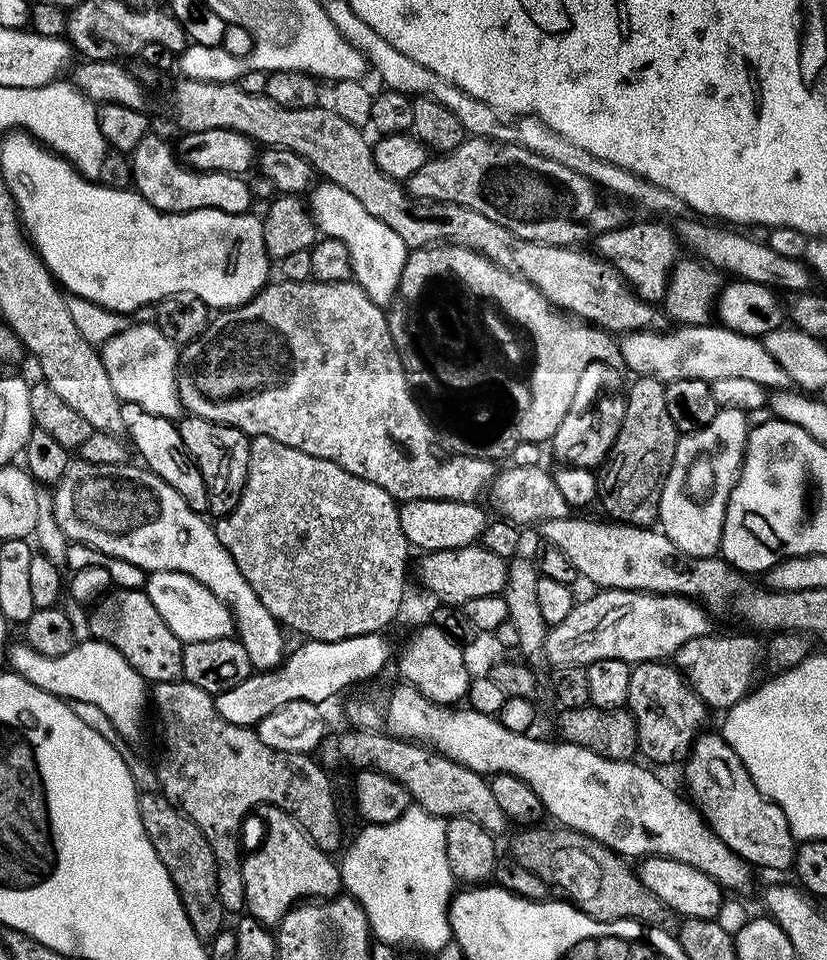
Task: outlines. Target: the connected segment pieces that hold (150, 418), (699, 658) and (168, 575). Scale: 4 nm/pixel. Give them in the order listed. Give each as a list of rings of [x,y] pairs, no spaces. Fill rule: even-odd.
[[[121,403],[120,409],[122,410],[122,422],[126,429],[126,436],[135,455],[137,452],[141,456],[139,459],[153,474],[162,478],[162,482],[174,486],[174,490],[178,490],[178,494],[182,494],[186,506],[190,506],[198,513],[207,513],[206,482],[202,482],[202,474],[182,442],[179,427],[173,421],[162,418],[158,414],[150,414],[150,410],[142,410],[142,406],[137,404]]]
[[[747,634],[748,636],[716,635],[699,636],[686,642],[676,651],[674,663],[682,675],[688,679],[698,698],[702,698],[702,702],[707,704],[709,709],[727,710],[753,691],[757,683],[756,671],[759,670],[760,664],[762,668],[762,644],[759,644],[756,641],[759,639],[752,634]]]
[[[174,570],[149,572],[142,590],[148,595],[150,602],[154,602],[154,610],[162,614],[162,622],[166,622],[166,626],[170,626],[172,633],[184,644],[233,635],[232,609],[224,605],[217,596],[210,594],[210,590],[206,590],[206,586],[202,586],[202,582],[198,582],[190,574]]]

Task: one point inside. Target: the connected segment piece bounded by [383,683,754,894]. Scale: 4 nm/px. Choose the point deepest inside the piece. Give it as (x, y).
(626, 807)

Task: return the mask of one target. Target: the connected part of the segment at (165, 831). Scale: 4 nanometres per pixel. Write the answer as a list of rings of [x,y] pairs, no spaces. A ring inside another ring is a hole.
[[[140,792],[138,799],[142,830],[146,830],[146,838],[150,838],[162,866],[166,866],[194,934],[210,942],[225,927],[226,913],[222,902],[218,902],[218,866],[210,842],[206,842],[206,834],[198,830],[184,811],[169,802],[163,792]]]

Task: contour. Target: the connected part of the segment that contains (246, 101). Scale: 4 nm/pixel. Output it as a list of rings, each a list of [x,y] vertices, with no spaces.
[[[187,78],[178,80],[172,88],[172,116],[176,119],[181,133],[229,128],[246,134],[257,145],[266,148],[285,148],[294,150],[294,154],[302,154],[302,158],[306,158],[306,162],[310,162],[319,175],[320,172],[324,175],[321,177],[327,183],[342,186],[346,194],[351,194],[353,198],[358,198],[358,202],[362,202],[362,210],[366,210],[366,214],[374,214],[374,218],[386,222],[386,226],[390,226],[390,230],[394,230],[394,234],[402,238],[402,242],[409,250],[426,248],[441,242],[457,244],[466,250],[474,250],[490,258],[490,262],[502,266],[502,270],[506,270],[512,276],[521,276],[526,282],[530,282],[530,286],[538,289],[557,309],[581,321],[594,324],[597,328],[603,328],[606,332],[627,334],[660,330],[665,327],[666,317],[663,311],[657,305],[647,304],[641,296],[637,296],[632,287],[621,278],[616,268],[591,251],[580,252],[584,250],[576,246],[543,244],[526,238],[518,238],[518,234],[506,230],[506,226],[498,226],[498,222],[490,222],[486,214],[478,214],[478,210],[470,210],[466,206],[433,200],[413,200],[401,181],[391,180],[386,174],[382,174],[382,170],[378,170],[378,162],[374,162],[372,144],[363,136],[365,133],[355,128],[350,122],[346,122],[346,118],[338,118],[338,114],[333,112],[331,107],[317,106],[306,110],[286,110],[286,106],[278,106],[270,102],[270,98],[263,92],[246,94],[246,90],[242,90],[236,82],[219,84]]]

